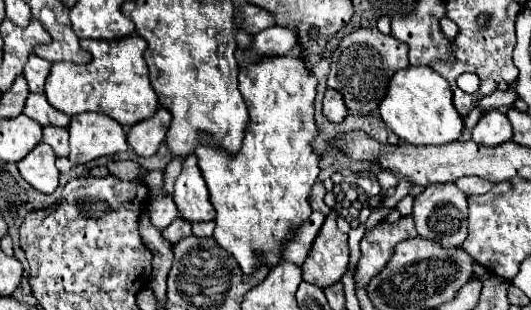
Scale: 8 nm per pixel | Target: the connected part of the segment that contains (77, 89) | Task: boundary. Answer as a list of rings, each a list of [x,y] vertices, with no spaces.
[[[130,34],[122,40],[80,40],[80,46],[92,54],[92,60],[86,66],[52,66],[44,92],[50,106],[68,116],[82,112],[106,114],[122,126],[138,124],[158,110],[158,96],[150,86],[148,66],[144,62],[148,44],[142,36]]]

